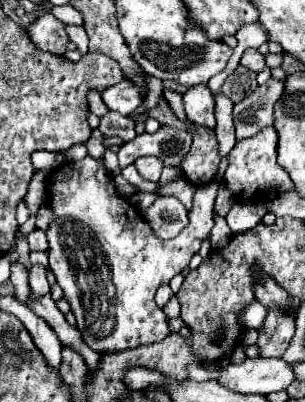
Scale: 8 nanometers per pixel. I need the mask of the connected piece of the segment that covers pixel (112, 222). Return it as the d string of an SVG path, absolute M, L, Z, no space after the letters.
M92 156L80 162L62 164L54 168L48 176L46 190L48 190L48 206L54 212L54 218L46 234L50 242L48 250L50 270L54 272L56 282L64 290L64 298L68 300L76 316L76 328L80 330L84 342L92 350L108 354L164 340L170 334L168 316L164 314L162 308L156 306L154 294L162 284L168 284L176 274L180 274L188 266L192 256L200 250L202 240L208 238L214 226L214 200L218 192L218 182L212 180L196 190L190 222L172 240L160 240L152 234L148 222L142 220L140 212L132 208L122 196L118 196L114 180L106 172L104 164L100 160L94 160Z

